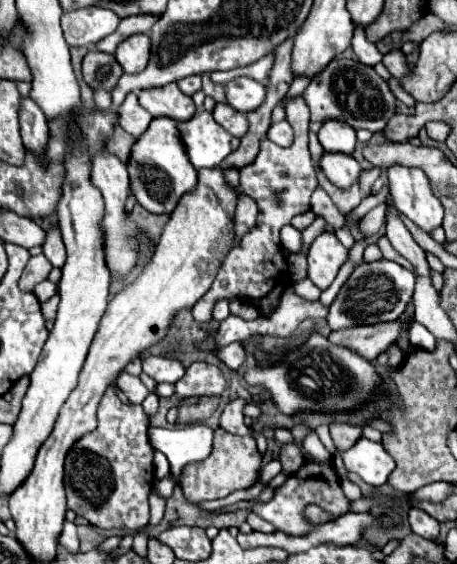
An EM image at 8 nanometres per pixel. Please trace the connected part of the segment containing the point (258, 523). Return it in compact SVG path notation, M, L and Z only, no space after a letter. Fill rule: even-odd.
M250 513L250 515L248 515L248 525L250 525L254 531L266 531L266 533L276 533L276 531L278 531L272 523L264 521L264 519L262 519L260 515L256 515L256 513Z

